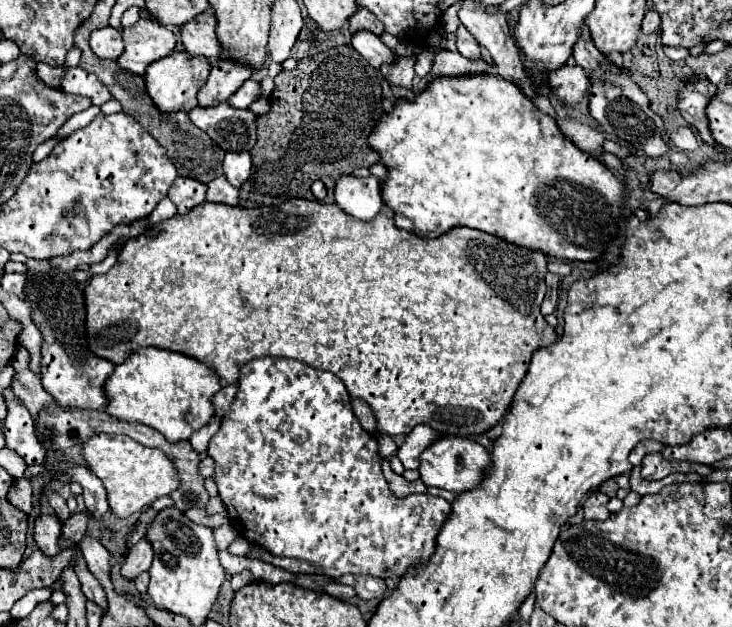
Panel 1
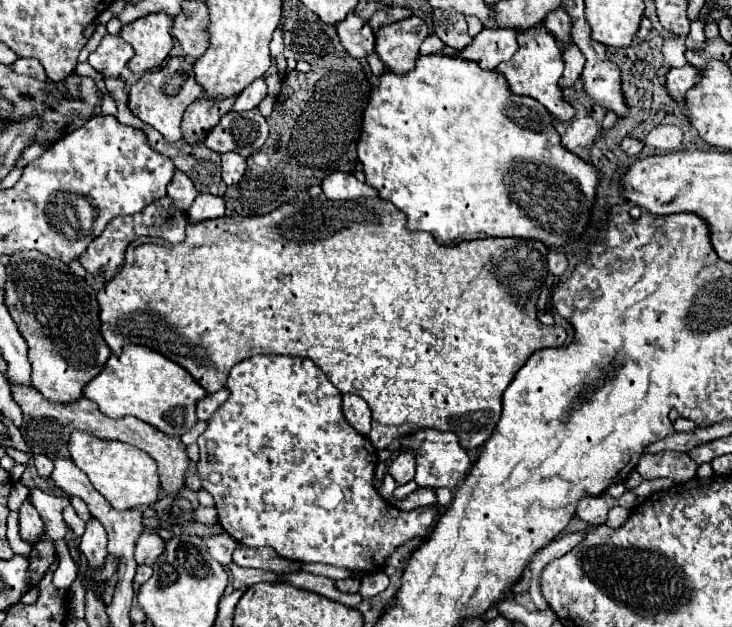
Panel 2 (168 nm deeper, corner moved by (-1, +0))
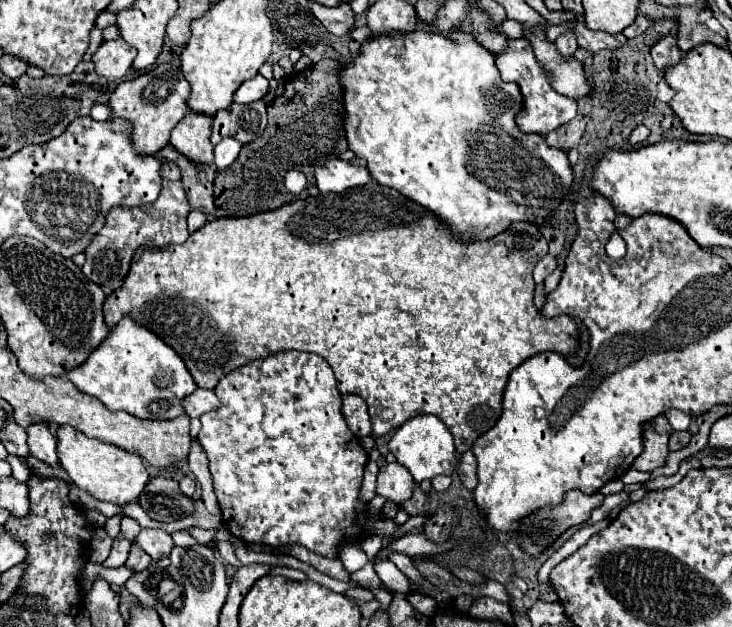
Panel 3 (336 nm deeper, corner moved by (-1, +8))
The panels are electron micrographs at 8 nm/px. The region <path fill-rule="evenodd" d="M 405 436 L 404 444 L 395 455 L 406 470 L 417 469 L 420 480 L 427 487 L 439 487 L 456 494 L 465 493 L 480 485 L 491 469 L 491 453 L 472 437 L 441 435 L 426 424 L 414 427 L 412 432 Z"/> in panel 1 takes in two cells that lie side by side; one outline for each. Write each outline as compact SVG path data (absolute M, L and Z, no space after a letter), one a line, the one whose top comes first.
M421 424L414 427L412 432L405 436L404 444L399 447L395 455L406 470L414 470L420 466L420 455L423 451L438 438L441 438L442 435L431 429L430 426Z
M442 435L420 455L420 466L417 470L420 480L427 487L439 487L439 489L460 494L480 485L490 469L491 453L486 451L480 443L476 443L472 437Z

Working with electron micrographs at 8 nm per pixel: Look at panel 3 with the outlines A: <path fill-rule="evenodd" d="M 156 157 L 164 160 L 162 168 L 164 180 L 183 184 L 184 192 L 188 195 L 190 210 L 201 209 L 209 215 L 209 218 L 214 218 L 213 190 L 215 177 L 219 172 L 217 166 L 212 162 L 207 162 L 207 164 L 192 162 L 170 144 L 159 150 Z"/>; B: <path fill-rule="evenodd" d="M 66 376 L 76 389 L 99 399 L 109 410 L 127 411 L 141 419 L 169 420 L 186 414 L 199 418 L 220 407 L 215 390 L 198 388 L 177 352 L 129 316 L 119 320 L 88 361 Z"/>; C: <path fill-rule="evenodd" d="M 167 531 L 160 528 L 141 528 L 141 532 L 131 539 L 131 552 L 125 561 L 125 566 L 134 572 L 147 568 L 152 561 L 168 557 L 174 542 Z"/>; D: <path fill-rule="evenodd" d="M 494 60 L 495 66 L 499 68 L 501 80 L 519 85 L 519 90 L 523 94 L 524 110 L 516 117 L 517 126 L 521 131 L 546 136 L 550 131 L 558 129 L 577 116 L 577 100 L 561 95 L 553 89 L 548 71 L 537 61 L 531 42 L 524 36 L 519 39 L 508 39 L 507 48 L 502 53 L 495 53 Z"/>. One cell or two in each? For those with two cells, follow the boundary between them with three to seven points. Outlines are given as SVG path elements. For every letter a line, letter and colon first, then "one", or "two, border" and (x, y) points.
A: two, border (164, 160), (171, 160), (178, 166), (181, 175), (180, 181)
B: two, border (198, 388), (191, 391), (182, 400), (181, 404), (186, 413)
C: two, border (131, 546), (138, 546), (152, 560)
D: one

